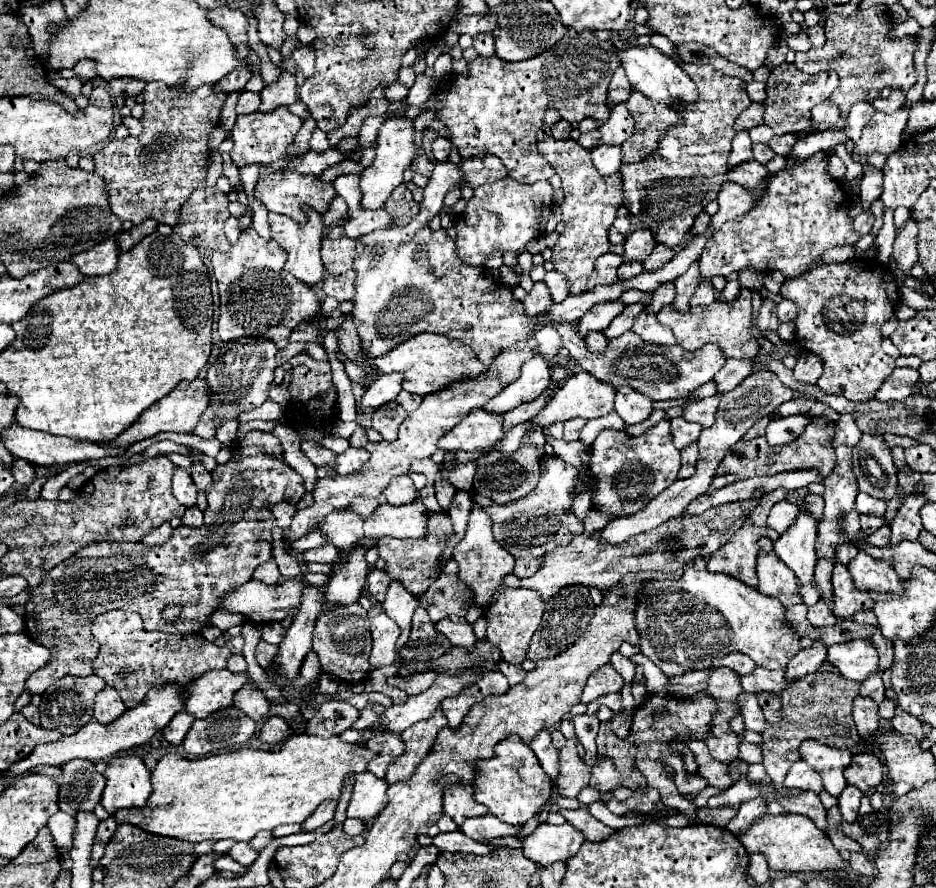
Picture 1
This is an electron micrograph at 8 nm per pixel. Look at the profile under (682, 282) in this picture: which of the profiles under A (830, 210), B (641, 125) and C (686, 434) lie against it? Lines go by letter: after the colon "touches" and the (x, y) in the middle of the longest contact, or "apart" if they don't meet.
A: touches (699, 269)
B: apart
C: apart

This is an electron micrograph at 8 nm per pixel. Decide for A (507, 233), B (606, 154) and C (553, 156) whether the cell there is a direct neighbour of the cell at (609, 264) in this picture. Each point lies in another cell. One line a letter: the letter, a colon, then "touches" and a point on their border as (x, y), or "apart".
A: apart
B: apart
C: touches (593, 267)

